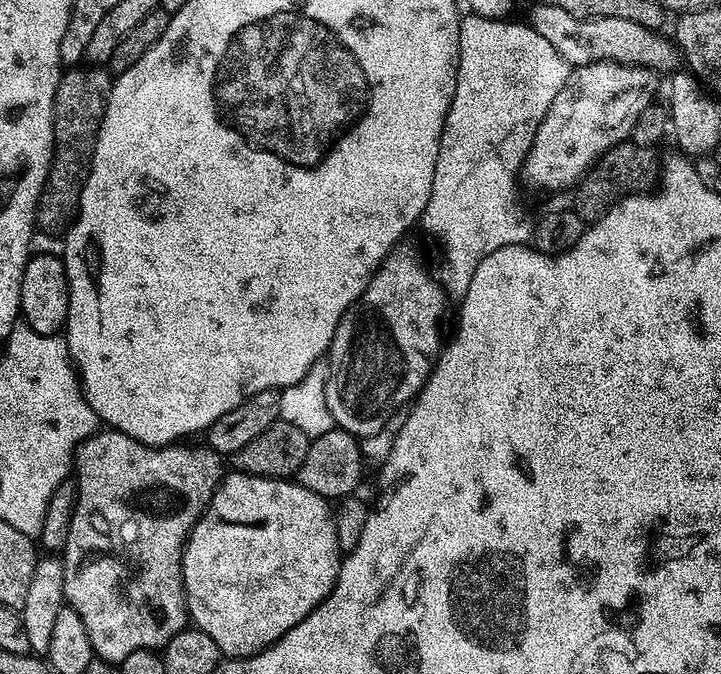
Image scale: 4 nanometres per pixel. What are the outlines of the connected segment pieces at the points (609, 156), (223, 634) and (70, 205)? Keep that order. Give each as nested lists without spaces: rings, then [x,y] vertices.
[[[633,142],[615,144],[575,185],[576,213],[586,222],[595,222],[603,218],[625,196],[651,193],[662,180],[662,160],[656,157],[656,153],[658,152],[655,147],[637,146]]]
[[[232,470],[229,476],[227,473],[221,479],[206,510],[198,518],[198,522],[192,527],[192,533],[185,540],[184,551],[180,553],[180,576],[184,579],[184,603],[188,609],[191,623],[206,634],[210,634],[210,638],[214,638],[214,646],[218,646],[221,657],[253,656],[274,642],[278,642],[278,638],[282,638],[282,634],[286,634],[294,626],[298,626],[298,622],[302,622],[302,618],[311,614],[330,595],[336,585],[341,563],[342,553],[338,546],[334,508],[325,497],[319,496],[314,490],[306,490],[299,482],[293,482],[288,478],[270,480],[267,476],[250,476],[246,472]]]
[[[72,66],[61,75],[52,107],[52,165],[48,167],[48,180],[36,203],[36,228],[41,233],[60,236],[76,219],[82,186],[90,174],[92,155],[96,149],[96,135],[108,105],[108,96],[112,93],[113,83],[109,69],[104,66]]]

